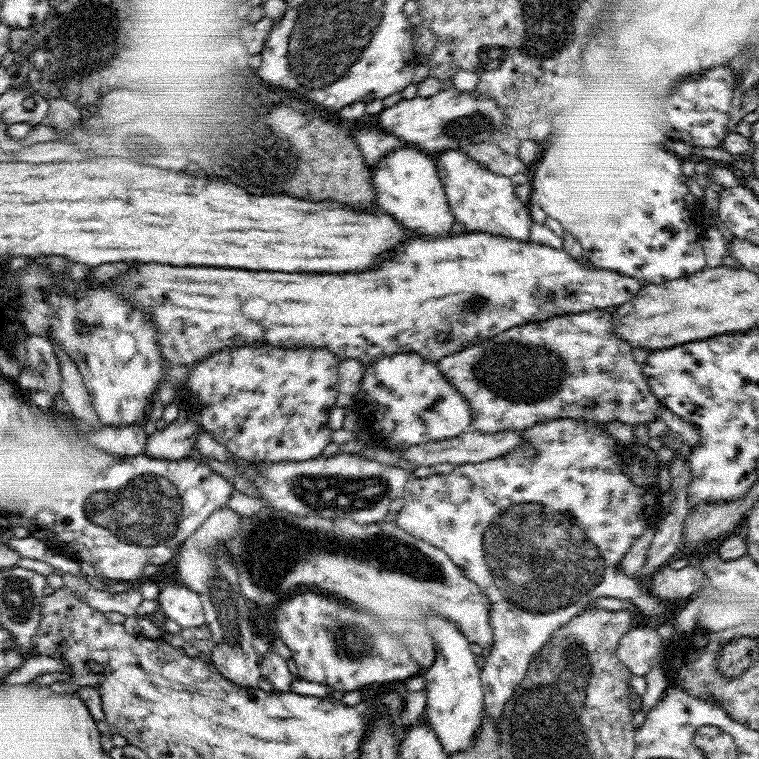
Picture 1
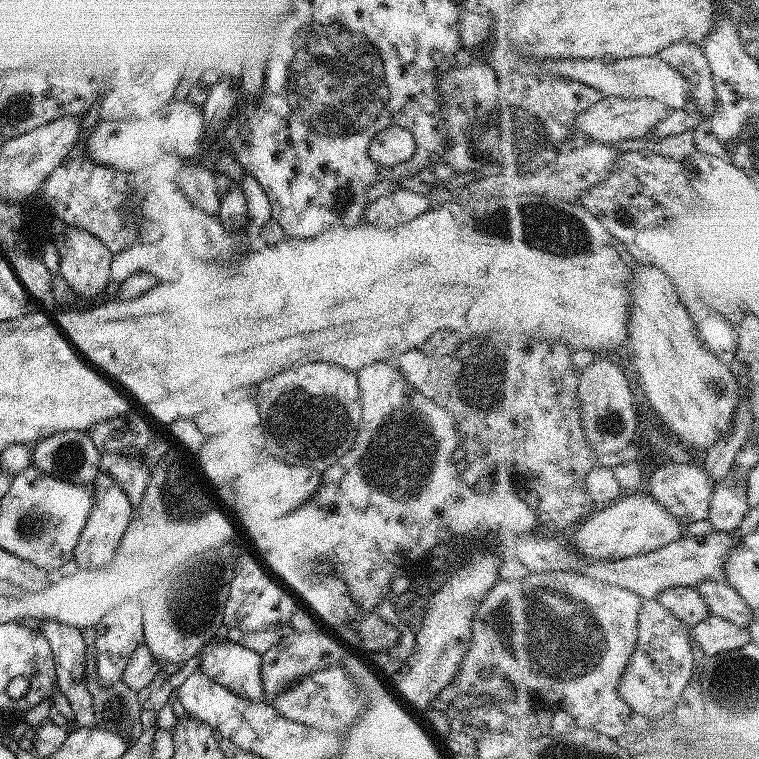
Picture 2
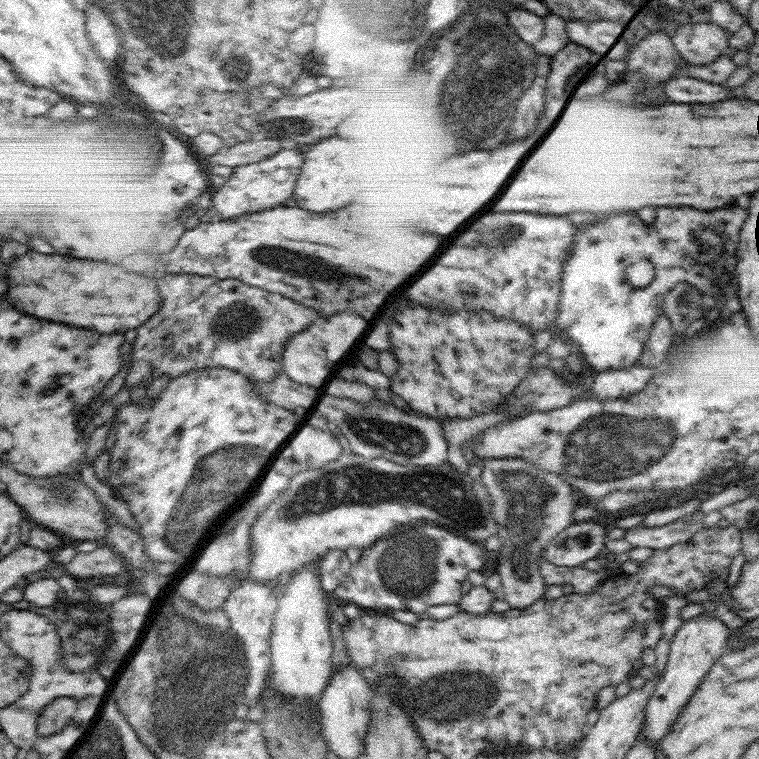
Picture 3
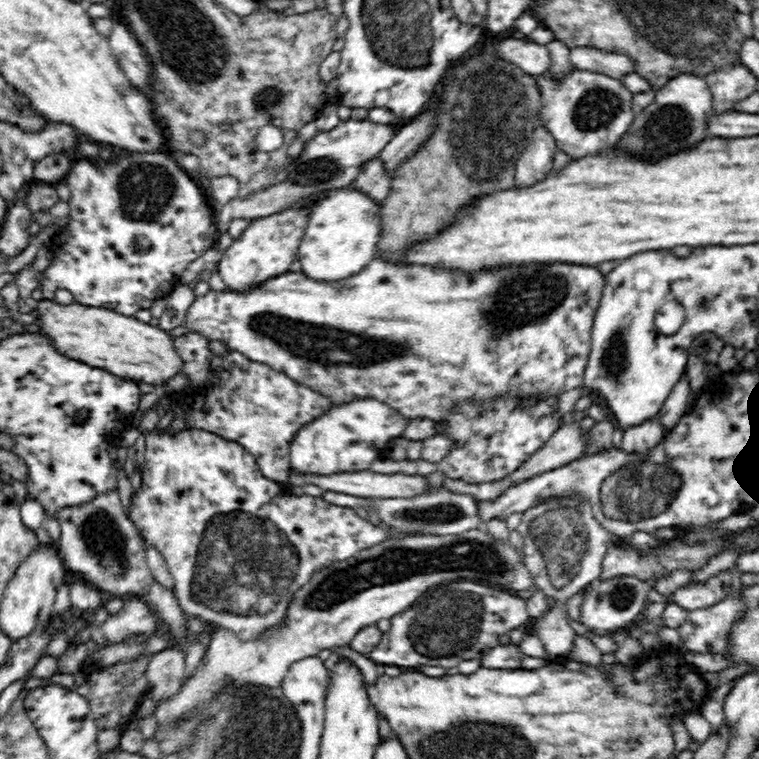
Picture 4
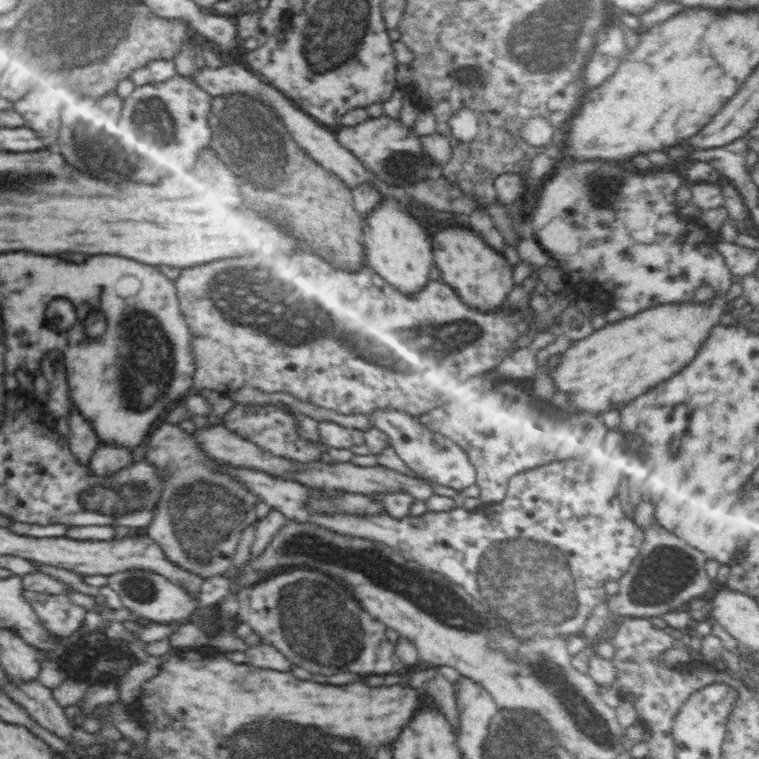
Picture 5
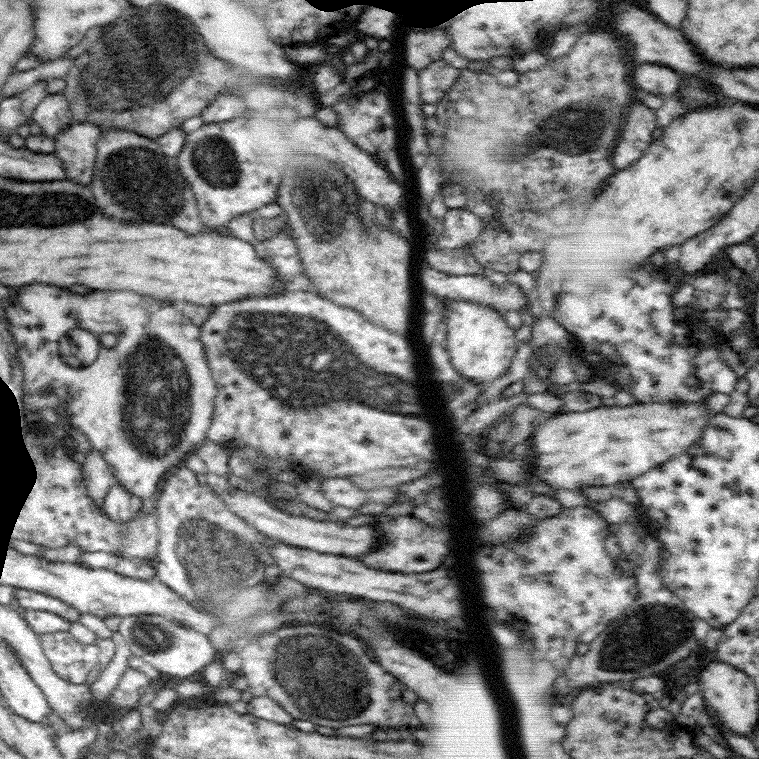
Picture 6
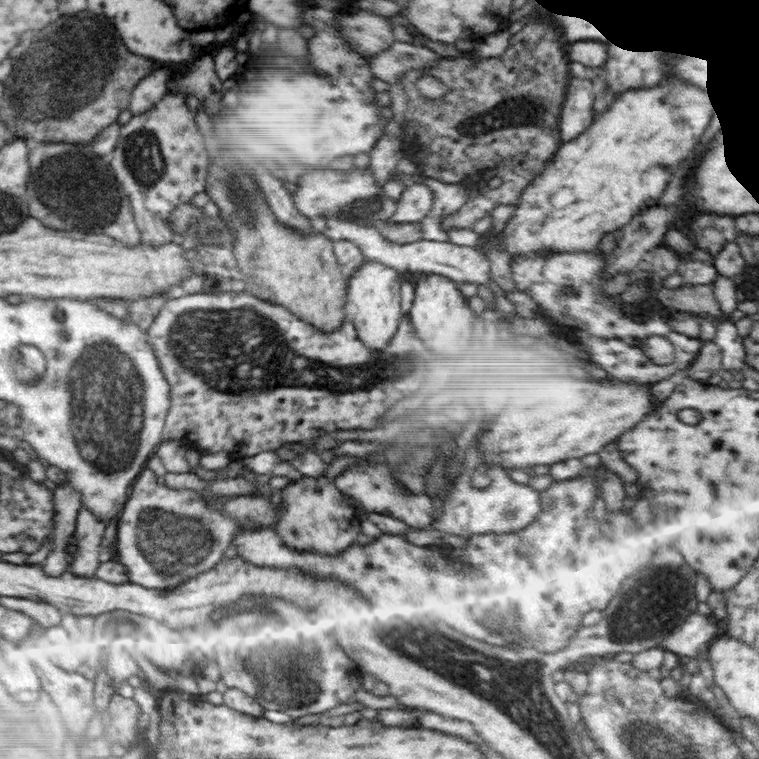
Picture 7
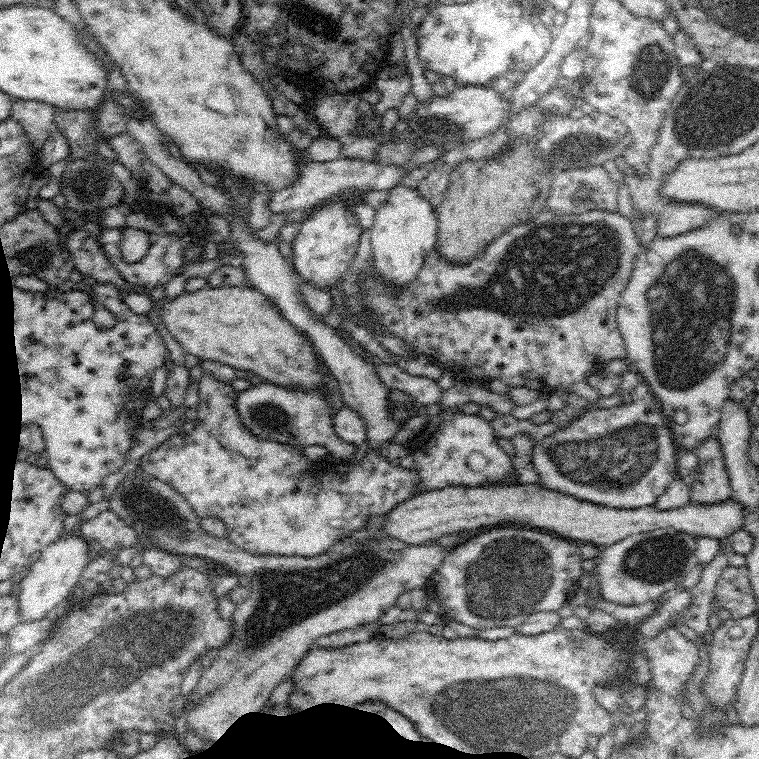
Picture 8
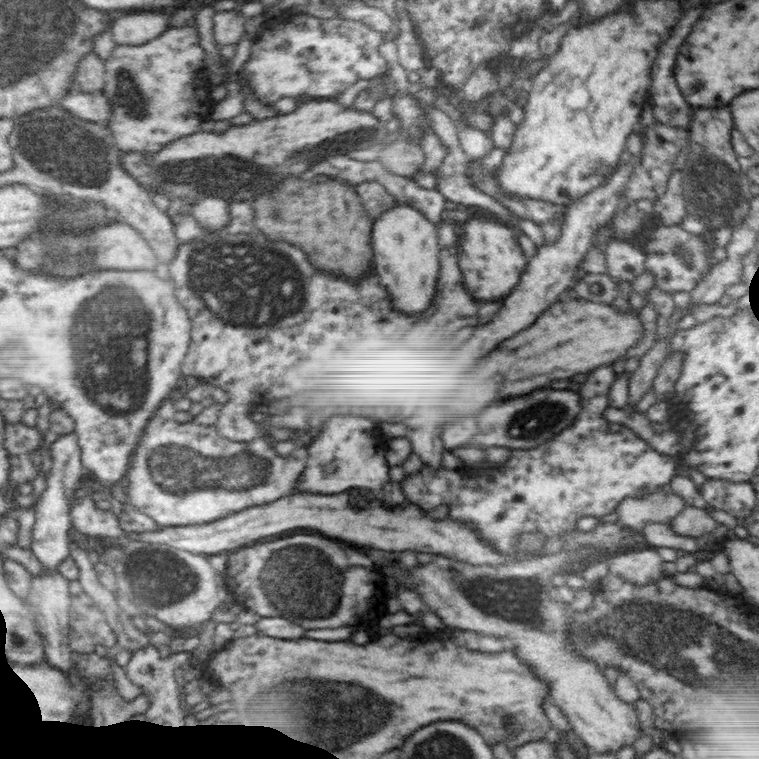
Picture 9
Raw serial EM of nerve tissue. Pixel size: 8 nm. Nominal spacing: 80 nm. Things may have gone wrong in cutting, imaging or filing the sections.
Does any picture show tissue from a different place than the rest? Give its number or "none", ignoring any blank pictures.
2

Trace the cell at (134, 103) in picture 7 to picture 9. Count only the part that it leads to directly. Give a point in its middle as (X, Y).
(140, 28)

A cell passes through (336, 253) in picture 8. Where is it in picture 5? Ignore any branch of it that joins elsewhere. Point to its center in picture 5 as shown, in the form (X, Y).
(481, 279)

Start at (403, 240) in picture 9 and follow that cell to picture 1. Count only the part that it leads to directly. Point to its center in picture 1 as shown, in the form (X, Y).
(409, 188)

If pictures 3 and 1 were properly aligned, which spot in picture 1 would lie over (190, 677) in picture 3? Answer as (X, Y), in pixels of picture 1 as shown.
(561, 736)

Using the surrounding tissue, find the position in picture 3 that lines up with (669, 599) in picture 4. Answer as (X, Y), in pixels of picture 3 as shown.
(633, 544)

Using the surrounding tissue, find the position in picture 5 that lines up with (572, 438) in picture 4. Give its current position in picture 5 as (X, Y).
(192, 430)

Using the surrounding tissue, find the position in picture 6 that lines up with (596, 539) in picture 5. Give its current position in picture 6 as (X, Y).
(572, 594)

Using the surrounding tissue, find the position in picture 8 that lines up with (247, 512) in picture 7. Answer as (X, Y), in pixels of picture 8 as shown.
(526, 440)

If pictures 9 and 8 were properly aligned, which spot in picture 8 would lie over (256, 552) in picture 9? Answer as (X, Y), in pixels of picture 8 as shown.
(553, 545)

